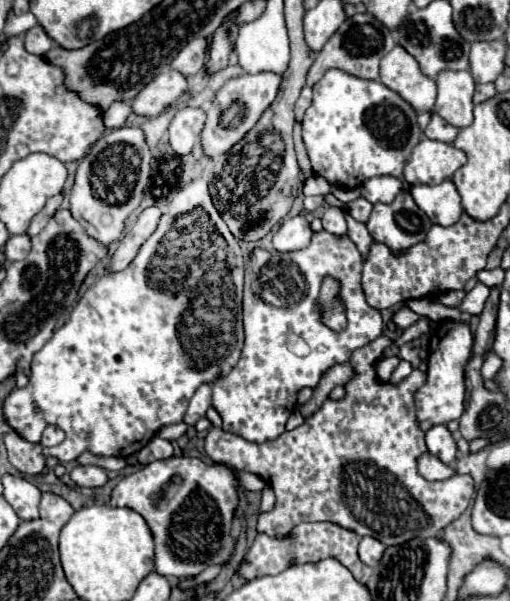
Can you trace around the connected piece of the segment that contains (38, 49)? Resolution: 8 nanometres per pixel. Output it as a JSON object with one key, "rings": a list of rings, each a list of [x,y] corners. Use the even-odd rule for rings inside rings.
{"rings":[[[39,24],[25,32],[25,48],[27,48],[31,54],[43,56],[51,46],[53,46],[53,40],[47,36],[47,32],[45,32]]]}

